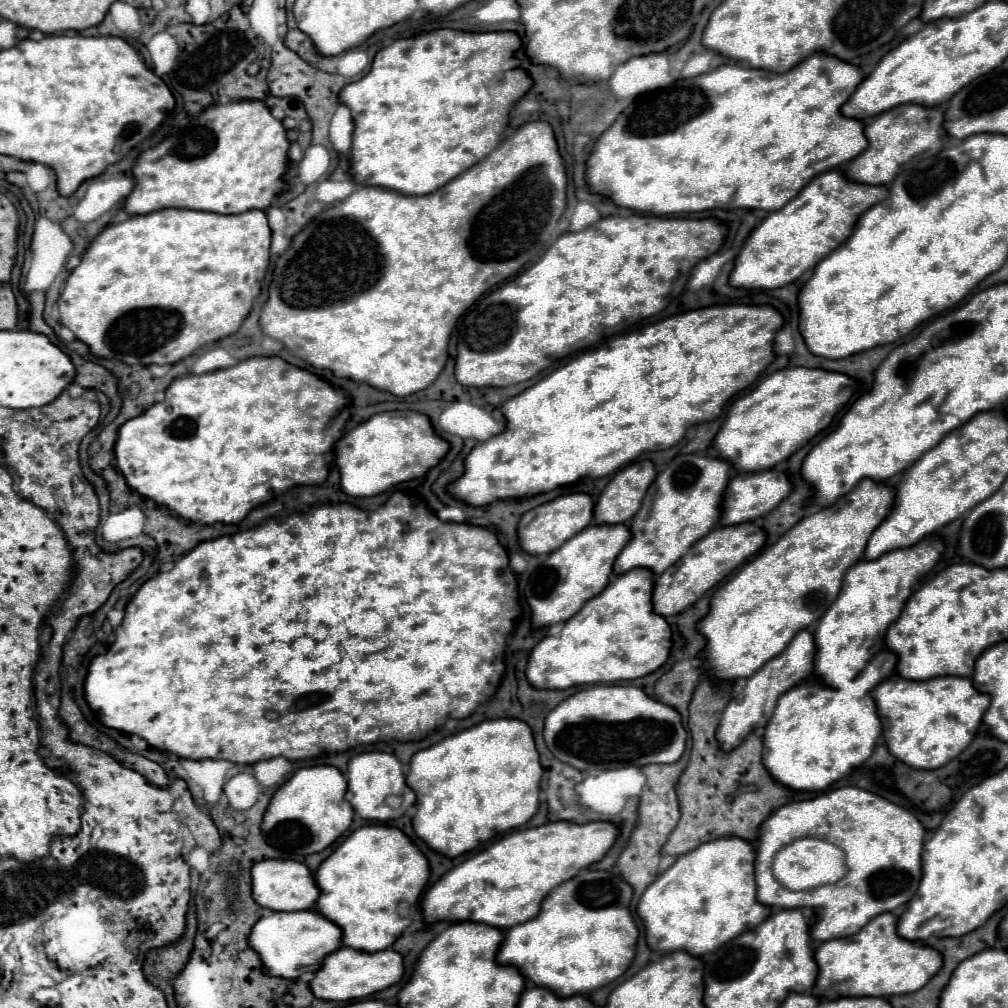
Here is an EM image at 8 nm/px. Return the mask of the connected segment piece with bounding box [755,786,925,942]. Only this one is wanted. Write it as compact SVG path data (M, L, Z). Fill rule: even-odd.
M855 786L829 790L811 800L789 802L771 812L759 826L759 842L755 846L755 884L757 902L771 908L811 908L815 922L811 938L825 942L833 938L853 936L871 918L907 904L921 880L921 848L925 828L905 808ZM799 836L819 836L839 844L847 860L847 876L833 886L813 890L789 890L779 884L771 872L771 860L783 844Z

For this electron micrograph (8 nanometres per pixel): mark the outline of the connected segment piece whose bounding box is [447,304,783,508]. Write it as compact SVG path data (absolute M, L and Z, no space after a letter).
M729 304L729 306L709 306L709 308L701 308L701 310L691 310L685 314L677 314L671 318L665 318L661 322L655 322L651 326L645 326L637 332L631 332L629 336L617 336L613 340L609 340L607 344L593 348L589 352L583 352L579 356L575 356L573 360L569 360L567 364L559 366L557 370L553 370L551 374L547 374L545 378L541 378L537 384L529 386L527 390L523 390L521 394L509 398L503 406L501 412L505 416L505 430L501 434L491 436L485 442L479 442L465 458L465 472L461 478L453 480L447 486L447 492L453 498L459 498L461 502L477 508L477 506L487 506L493 504L497 500L523 500L523 498L531 498L543 492L549 492L553 488L559 486L567 486L573 484L585 477L593 479L609 477L613 472L617 472L621 466L633 462L637 456L641 456L643 452L653 452L653 450L661 450L661 448L671 448L675 446L683 434L687 432L689 426L693 424L701 424L701 422L709 422L713 418L717 418L721 414L723 404L735 396L737 392L749 388L757 376L767 368L767 364L775 358L773 354L773 338L775 332L783 326L783 318L781 314L771 308L771 306L737 306L737 304Z

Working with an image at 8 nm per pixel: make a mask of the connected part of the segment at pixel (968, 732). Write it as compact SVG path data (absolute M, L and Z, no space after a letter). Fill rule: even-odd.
M891 674L871 692L871 696L877 704L889 752L917 770L935 770L957 758L973 740L989 704L987 696L979 696L971 680L961 676L937 676L915 682Z

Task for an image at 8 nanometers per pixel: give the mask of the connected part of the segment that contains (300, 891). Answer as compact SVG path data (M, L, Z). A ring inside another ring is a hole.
M261 860L253 864L251 884L253 884L253 900L269 910L279 912L311 910L315 906L315 900L319 898L319 888L315 888L313 874L303 862L297 860Z

